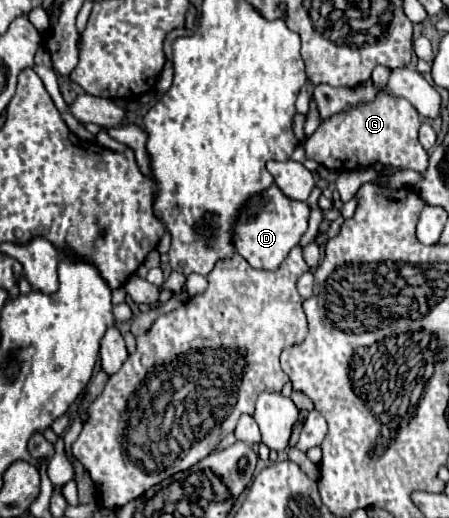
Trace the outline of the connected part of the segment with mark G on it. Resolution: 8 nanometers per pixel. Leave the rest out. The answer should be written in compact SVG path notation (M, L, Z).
M381 90L371 104L357 106L351 112L341 112L327 122L321 122L315 134L305 140L305 152L307 158L337 172L355 170L357 162L359 166L381 162L383 166L425 172L429 156L417 140L419 126L421 118L407 100L393 98Z

